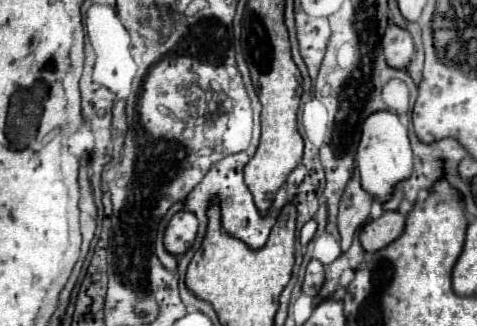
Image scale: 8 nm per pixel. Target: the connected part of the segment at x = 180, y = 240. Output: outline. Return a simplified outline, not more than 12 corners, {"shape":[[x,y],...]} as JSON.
{"shape":[[178,212],[164,230],[164,248],[182,256],[194,242],[198,220]]}

